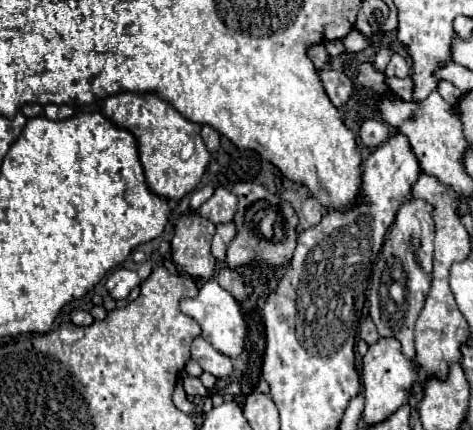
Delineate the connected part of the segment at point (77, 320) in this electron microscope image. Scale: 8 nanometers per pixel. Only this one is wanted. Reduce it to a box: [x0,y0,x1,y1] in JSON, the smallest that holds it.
[70,309,94,327]

